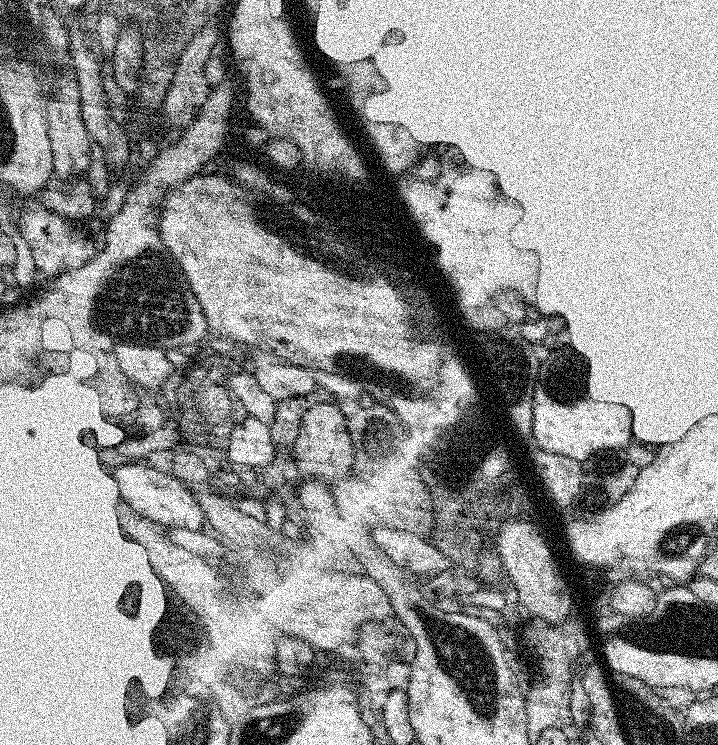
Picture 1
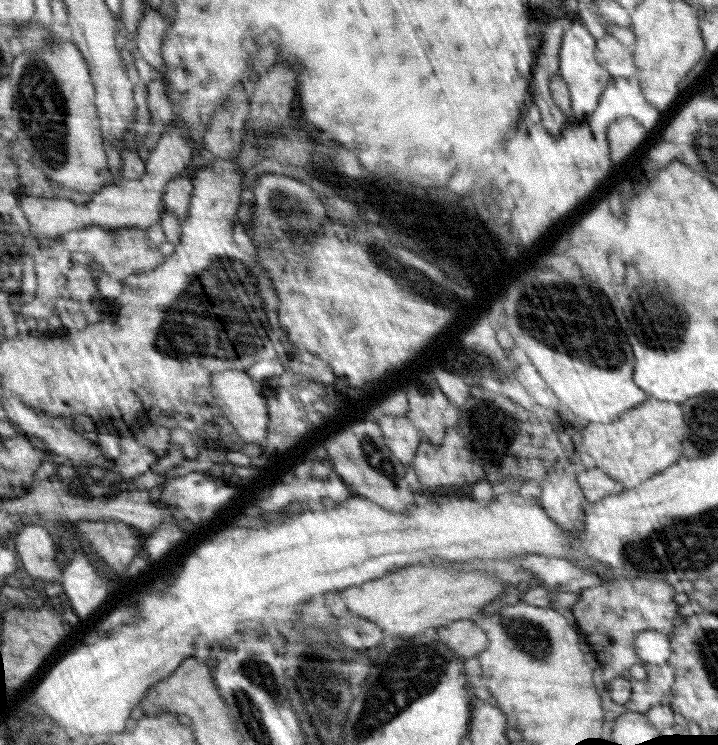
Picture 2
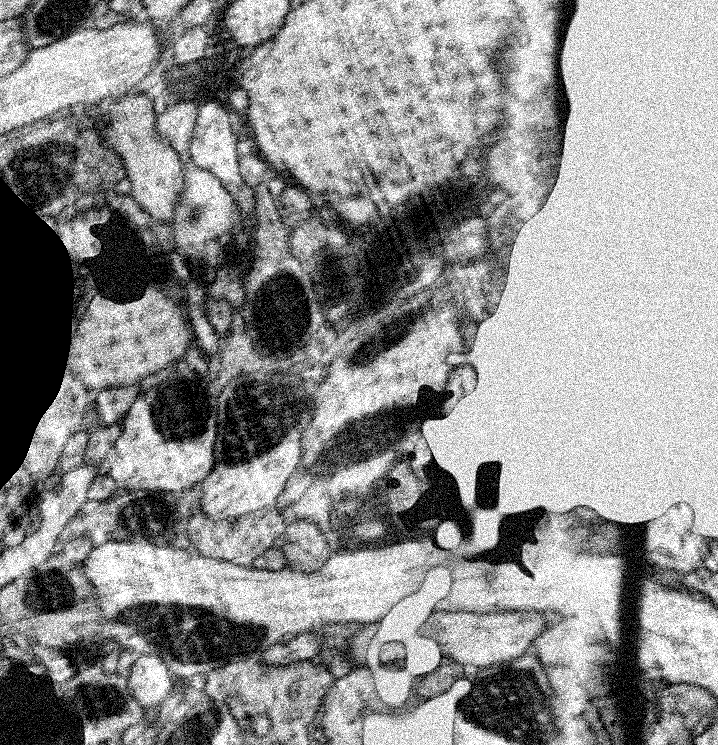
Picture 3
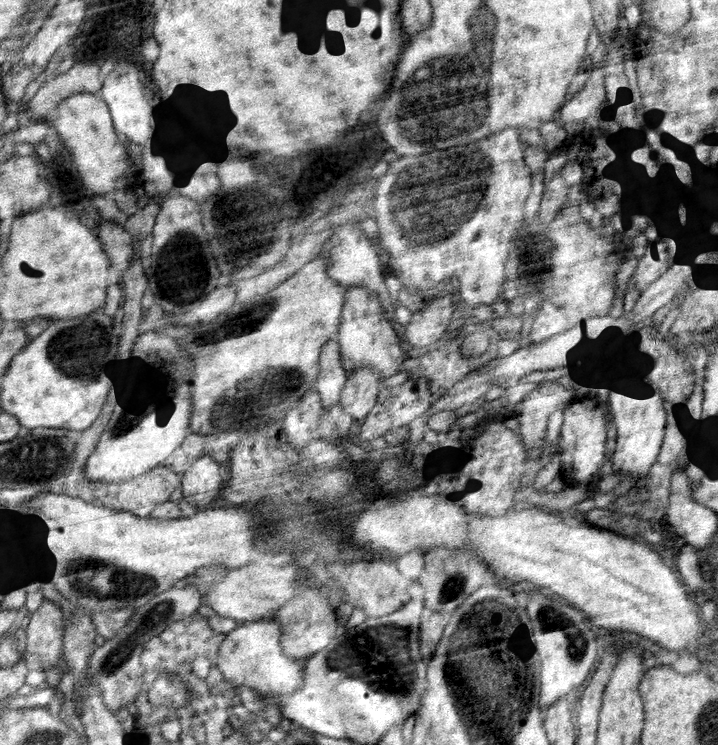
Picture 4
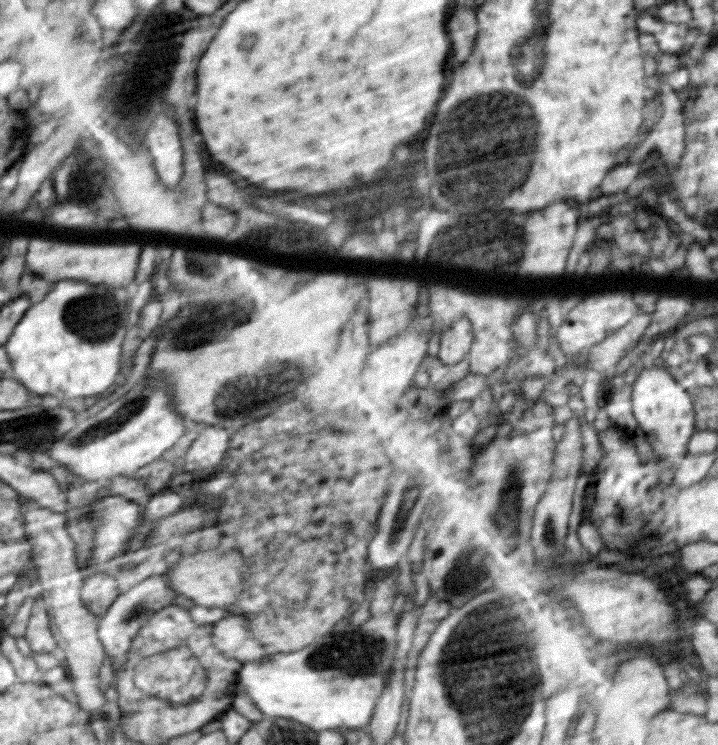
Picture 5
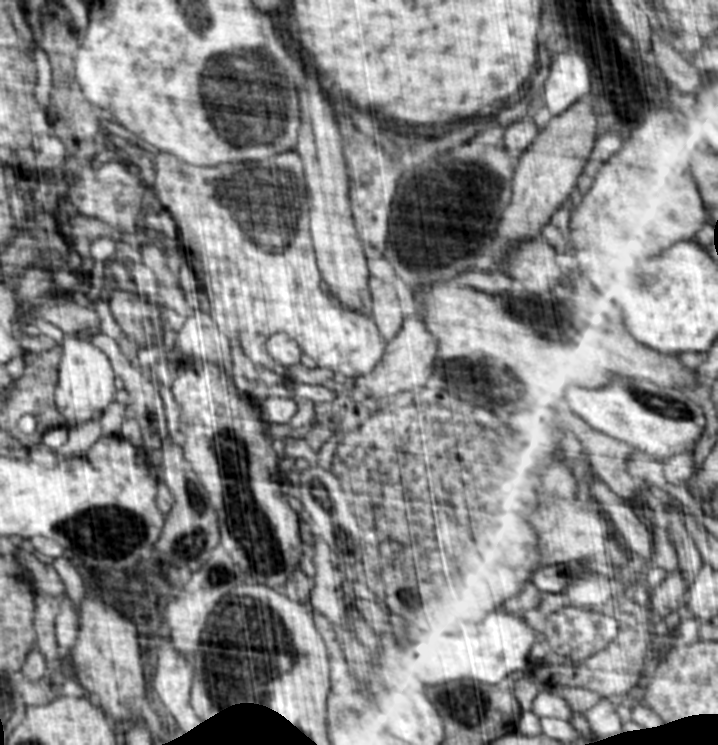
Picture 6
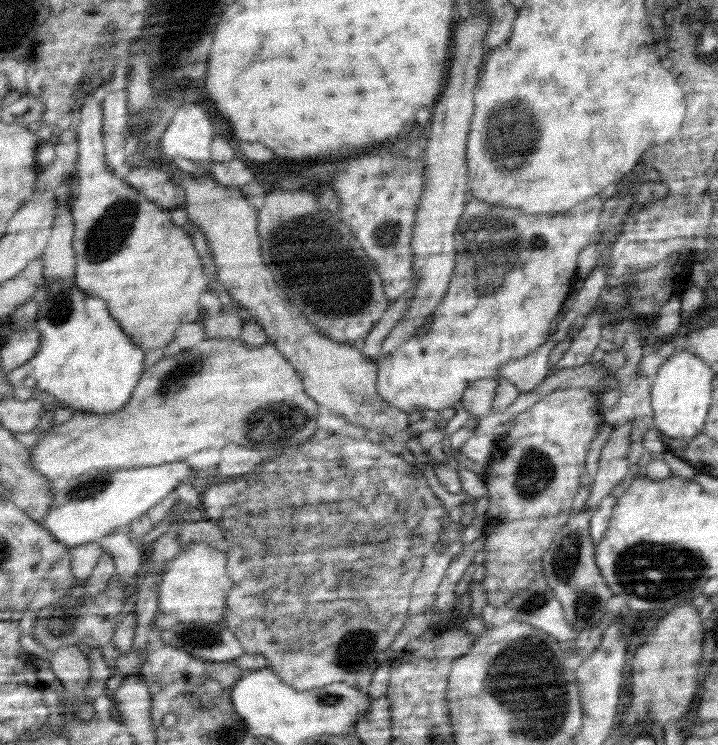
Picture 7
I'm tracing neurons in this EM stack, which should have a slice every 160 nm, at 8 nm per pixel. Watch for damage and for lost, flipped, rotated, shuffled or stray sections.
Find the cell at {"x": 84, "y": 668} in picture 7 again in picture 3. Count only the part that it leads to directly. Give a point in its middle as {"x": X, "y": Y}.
{"x": 148, "y": 681}

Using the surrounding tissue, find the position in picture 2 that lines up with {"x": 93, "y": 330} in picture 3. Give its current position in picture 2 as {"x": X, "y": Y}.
{"x": 713, "y": 205}

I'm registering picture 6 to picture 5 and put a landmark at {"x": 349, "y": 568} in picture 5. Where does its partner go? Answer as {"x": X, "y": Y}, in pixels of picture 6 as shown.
{"x": 385, "y": 559}

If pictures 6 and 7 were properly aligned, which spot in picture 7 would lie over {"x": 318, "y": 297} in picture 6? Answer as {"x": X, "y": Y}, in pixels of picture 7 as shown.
{"x": 445, "y": 339}

